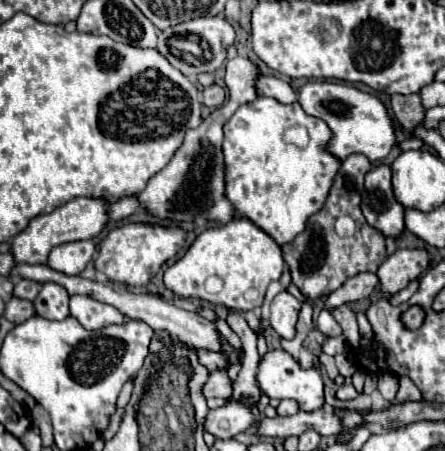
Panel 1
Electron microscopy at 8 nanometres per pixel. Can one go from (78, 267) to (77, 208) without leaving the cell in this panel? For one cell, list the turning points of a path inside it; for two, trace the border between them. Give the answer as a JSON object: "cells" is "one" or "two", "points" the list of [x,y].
{"cells":"two","points":[[46,264],[48,260],[48,255],[54,247],[57,247],[58,245],[63,245],[64,243],[71,243],[74,241],[93,240]]}

